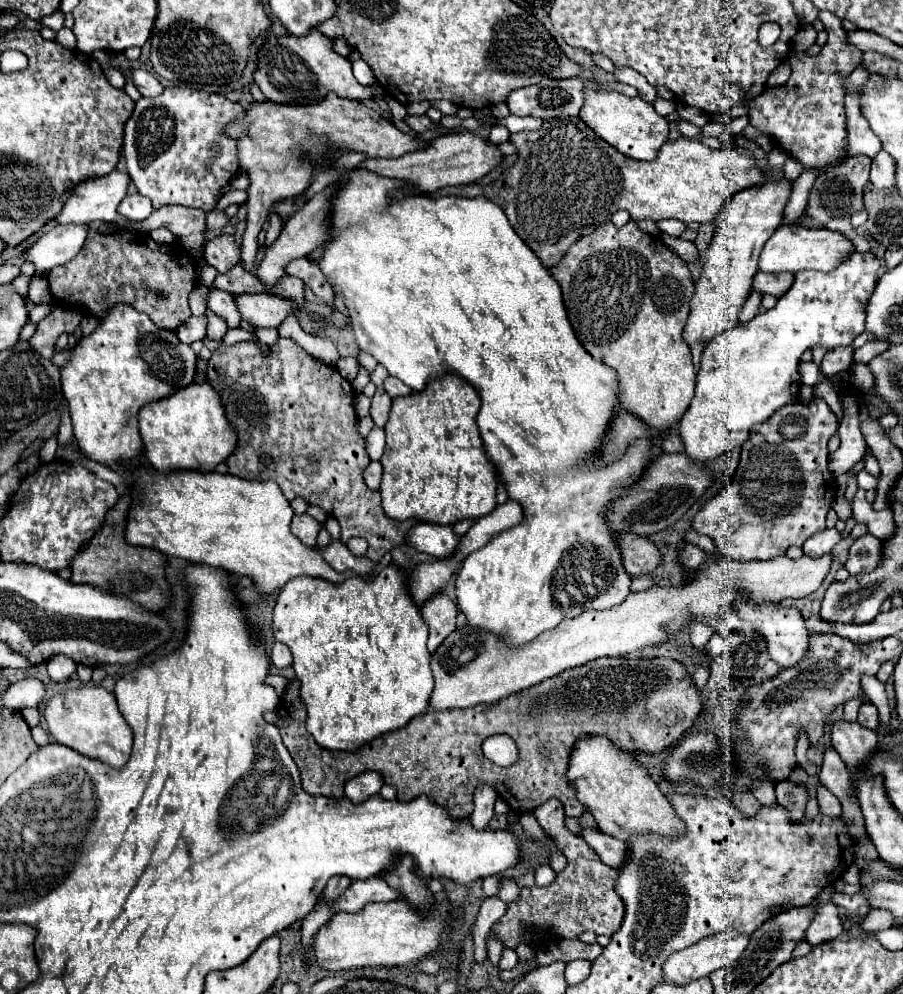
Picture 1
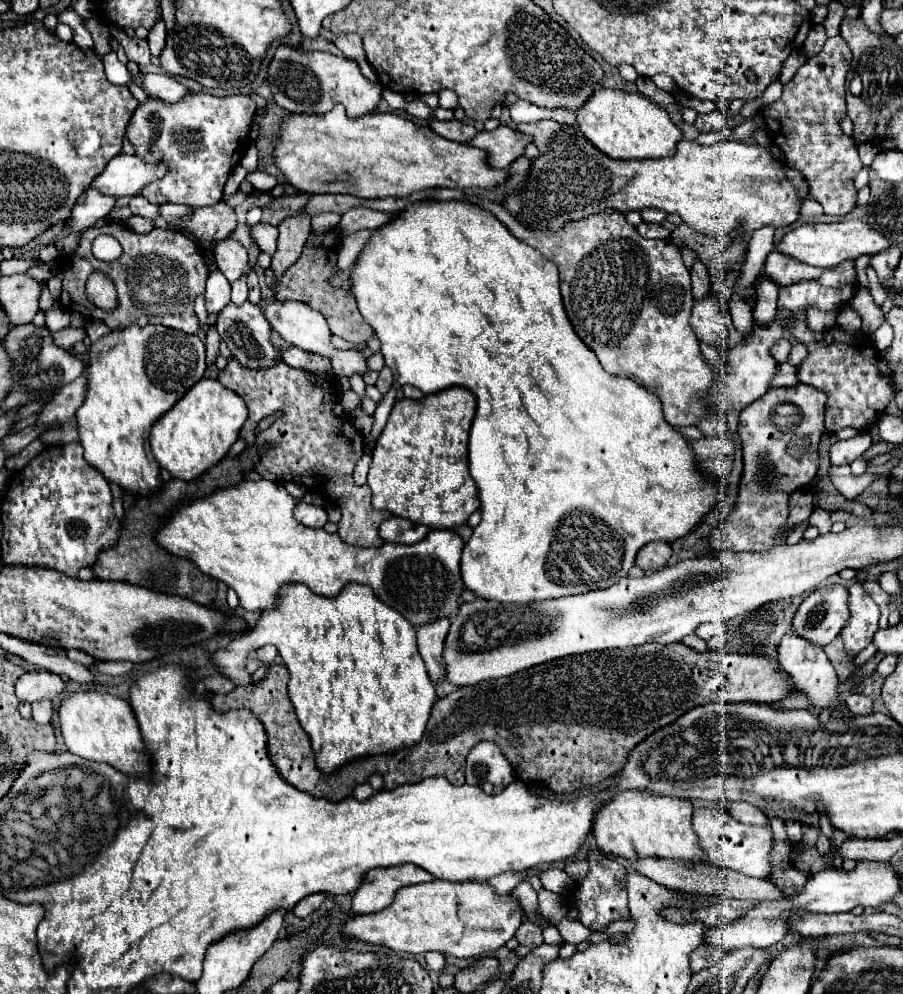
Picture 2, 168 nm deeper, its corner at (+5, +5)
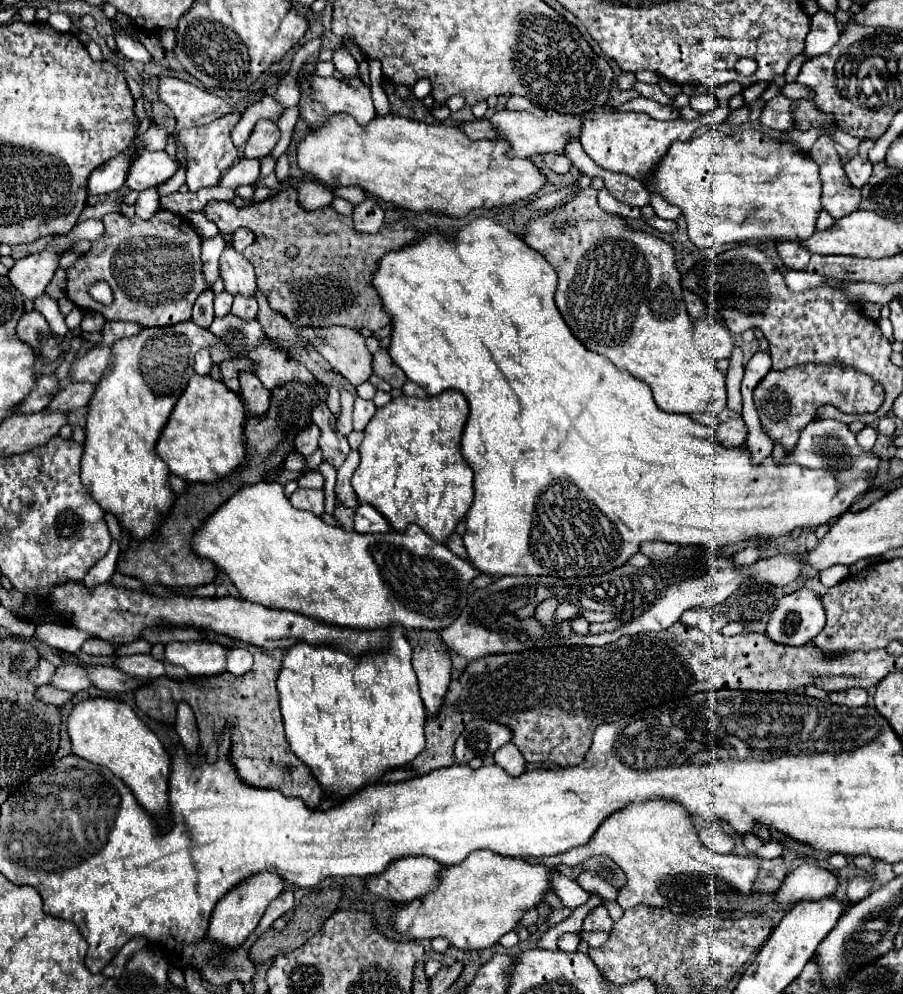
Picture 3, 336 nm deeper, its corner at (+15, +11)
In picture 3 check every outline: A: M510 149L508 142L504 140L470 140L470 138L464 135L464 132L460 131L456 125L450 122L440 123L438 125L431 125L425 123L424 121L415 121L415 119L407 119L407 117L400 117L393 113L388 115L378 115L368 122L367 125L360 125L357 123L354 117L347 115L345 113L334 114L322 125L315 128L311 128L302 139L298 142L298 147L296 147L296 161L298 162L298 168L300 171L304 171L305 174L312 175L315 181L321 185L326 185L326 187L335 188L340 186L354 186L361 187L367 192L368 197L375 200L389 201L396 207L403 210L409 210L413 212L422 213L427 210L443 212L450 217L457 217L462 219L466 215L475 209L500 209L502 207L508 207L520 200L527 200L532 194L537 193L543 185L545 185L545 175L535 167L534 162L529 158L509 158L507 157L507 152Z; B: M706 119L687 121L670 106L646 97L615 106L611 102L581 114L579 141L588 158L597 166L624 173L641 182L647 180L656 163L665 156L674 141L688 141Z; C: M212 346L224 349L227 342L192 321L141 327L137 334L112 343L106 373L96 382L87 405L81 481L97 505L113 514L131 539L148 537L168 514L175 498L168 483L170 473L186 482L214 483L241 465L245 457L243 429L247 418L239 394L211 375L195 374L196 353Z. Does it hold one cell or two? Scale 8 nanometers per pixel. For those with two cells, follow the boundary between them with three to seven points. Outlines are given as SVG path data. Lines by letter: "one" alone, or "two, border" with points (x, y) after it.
A: one
B: two, border (615, 107), (620, 110), (646, 112), (656, 119), (680, 118)
C: two, border (194, 373), (179, 395), (154, 443), (154, 452), (171, 472)

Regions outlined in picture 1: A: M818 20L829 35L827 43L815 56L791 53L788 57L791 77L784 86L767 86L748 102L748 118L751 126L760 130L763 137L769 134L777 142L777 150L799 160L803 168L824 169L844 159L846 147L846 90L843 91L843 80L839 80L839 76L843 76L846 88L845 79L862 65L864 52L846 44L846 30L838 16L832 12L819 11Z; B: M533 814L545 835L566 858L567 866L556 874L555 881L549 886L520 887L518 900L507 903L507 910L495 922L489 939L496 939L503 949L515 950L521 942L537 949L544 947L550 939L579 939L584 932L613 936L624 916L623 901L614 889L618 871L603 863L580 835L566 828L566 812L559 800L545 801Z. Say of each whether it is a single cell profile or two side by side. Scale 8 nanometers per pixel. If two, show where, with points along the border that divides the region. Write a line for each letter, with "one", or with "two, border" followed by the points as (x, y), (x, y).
A: one
B: one

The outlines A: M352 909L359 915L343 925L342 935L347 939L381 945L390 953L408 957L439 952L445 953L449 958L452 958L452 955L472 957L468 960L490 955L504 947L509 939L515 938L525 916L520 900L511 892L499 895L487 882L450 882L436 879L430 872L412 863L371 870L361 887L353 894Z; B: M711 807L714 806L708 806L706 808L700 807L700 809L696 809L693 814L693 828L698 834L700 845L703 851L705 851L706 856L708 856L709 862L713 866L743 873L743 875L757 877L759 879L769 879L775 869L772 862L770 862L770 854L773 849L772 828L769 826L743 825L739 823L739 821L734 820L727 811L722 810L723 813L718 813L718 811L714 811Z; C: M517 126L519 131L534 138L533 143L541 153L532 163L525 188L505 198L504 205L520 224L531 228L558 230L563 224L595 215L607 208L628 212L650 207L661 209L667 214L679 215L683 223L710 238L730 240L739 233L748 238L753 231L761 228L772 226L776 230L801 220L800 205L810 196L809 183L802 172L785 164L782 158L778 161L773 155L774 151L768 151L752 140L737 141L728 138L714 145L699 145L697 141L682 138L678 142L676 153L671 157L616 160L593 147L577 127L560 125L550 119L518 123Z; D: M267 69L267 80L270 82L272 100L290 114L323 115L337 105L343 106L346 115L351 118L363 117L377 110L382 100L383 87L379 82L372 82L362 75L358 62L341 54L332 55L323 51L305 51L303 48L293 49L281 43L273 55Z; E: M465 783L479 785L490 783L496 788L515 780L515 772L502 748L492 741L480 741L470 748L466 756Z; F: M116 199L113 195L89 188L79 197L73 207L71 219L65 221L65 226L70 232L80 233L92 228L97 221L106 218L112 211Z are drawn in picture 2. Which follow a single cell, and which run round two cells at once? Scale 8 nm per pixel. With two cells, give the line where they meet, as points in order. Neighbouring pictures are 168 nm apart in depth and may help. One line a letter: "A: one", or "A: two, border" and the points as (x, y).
A: two, border (434, 878), (428, 882), (403, 886), (387, 906), (376, 912), (359, 914)
B: one
C: one
D: one
E: one
F: one

